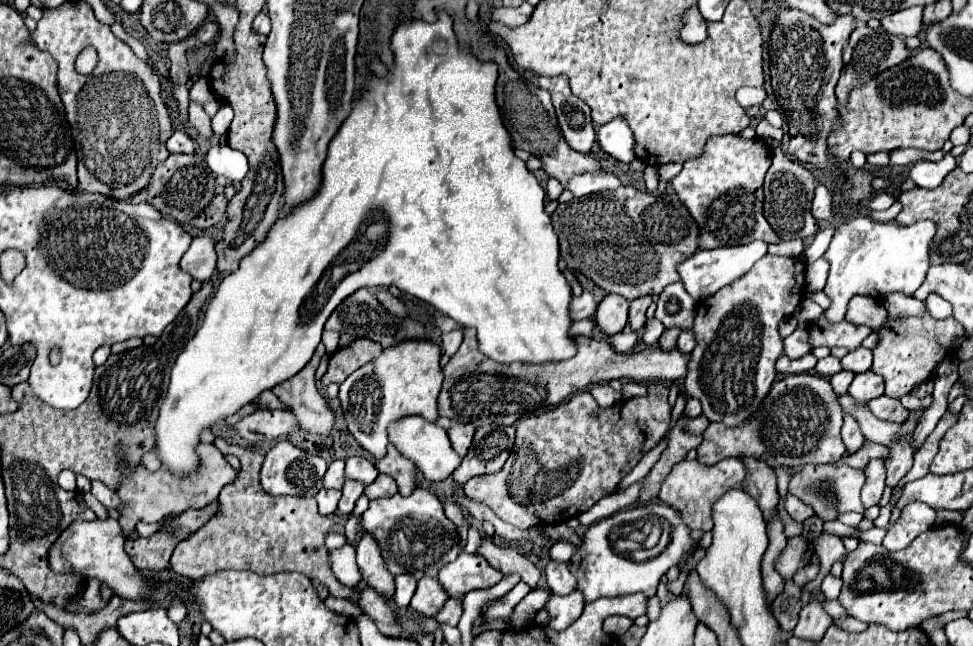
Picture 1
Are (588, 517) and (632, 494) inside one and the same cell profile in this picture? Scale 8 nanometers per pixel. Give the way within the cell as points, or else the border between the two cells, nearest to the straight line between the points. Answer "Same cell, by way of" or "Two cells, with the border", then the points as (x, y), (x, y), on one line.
Same cell, by way of (611, 502)

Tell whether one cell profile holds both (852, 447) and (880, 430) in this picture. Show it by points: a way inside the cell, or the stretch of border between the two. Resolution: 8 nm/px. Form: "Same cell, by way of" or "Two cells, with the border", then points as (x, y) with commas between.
Two cells, with the border (845, 413), (852, 414), (857, 420), (857, 422), (859, 422), (860, 430), (862, 431), (862, 434), (865, 436), (865, 439), (867, 441)

